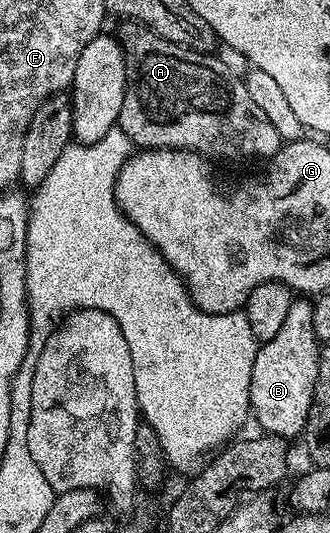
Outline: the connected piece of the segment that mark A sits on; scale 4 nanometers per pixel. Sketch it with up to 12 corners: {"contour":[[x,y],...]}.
{"contour":[[121,24],[138,149],[269,160],[283,140],[217,54]]}

